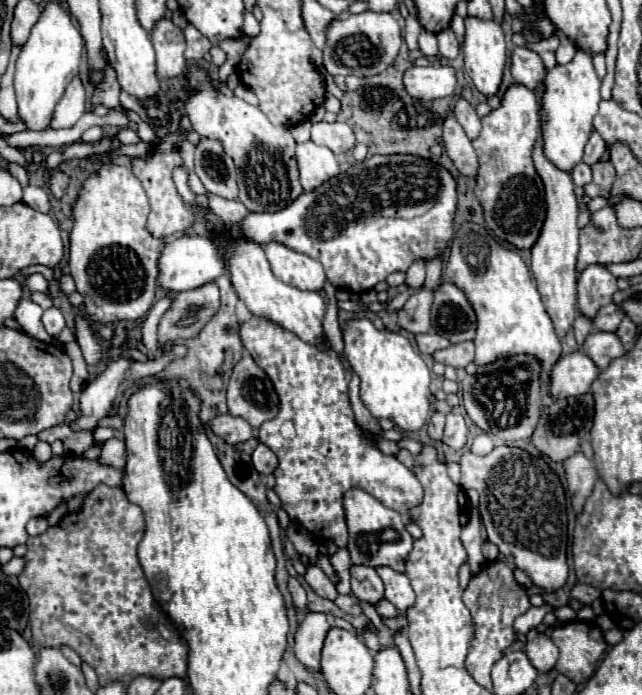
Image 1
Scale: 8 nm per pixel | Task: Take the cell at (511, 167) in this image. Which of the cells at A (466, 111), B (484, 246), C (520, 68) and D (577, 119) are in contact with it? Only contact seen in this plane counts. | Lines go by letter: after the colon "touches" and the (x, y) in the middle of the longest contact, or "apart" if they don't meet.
A: touches (480, 130)
B: touches (498, 239)
C: touches (525, 87)
D: touches (539, 120)

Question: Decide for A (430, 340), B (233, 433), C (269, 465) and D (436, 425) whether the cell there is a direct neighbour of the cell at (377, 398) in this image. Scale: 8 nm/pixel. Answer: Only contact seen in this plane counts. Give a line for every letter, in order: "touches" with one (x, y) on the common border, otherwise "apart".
A: touches (415, 348)
B: apart
C: apart
D: touches (428, 417)

